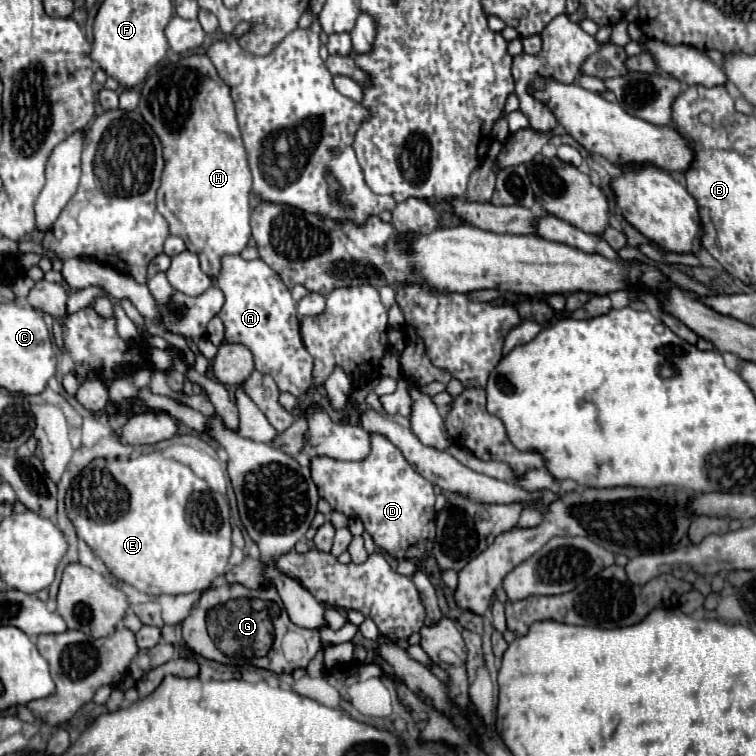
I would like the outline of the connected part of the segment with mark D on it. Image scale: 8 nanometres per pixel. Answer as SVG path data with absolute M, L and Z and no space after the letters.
M372 434L370 442L372 452L360 462L324 460L324 456L312 458L312 480L318 494L330 502L332 510L348 518L360 518L374 544L390 556L398 560L424 560L432 552L436 532L434 486L404 460L402 452L390 440Z

